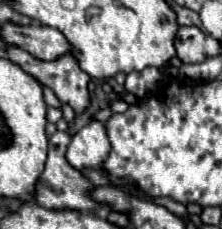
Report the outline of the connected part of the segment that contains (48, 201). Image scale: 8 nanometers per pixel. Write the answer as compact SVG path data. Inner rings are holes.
M55 132L53 136L49 136L49 154L47 154L47 162L45 162L45 170L41 172L37 184L35 184L35 202L41 208L47 210L79 210L79 212L101 212L105 210L101 204L97 204L95 200L91 200L89 190L91 184L85 180L85 176L75 170L67 160L65 160L65 152L69 146L69 134L67 132Z

